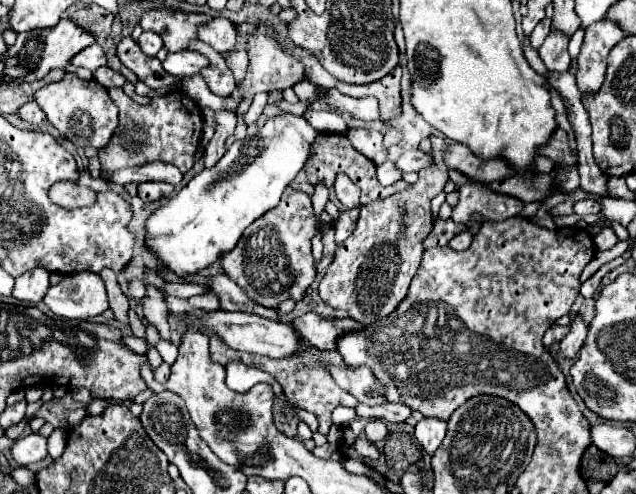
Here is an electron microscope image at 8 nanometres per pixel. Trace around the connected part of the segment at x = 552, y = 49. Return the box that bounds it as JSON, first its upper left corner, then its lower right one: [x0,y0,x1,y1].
[539,32,569,72]

